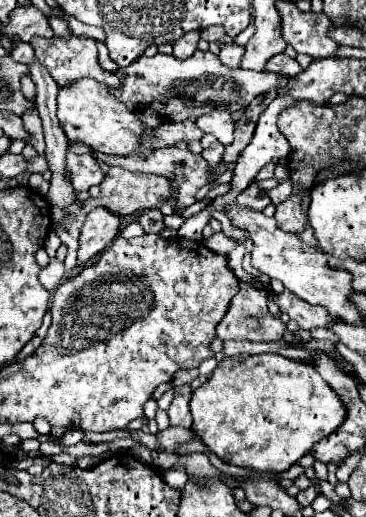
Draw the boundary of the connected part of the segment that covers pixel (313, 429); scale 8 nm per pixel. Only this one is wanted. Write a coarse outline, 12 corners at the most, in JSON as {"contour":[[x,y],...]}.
{"contour":[[219,361],[191,397],[221,461],[279,475],[345,421],[309,365]]}

